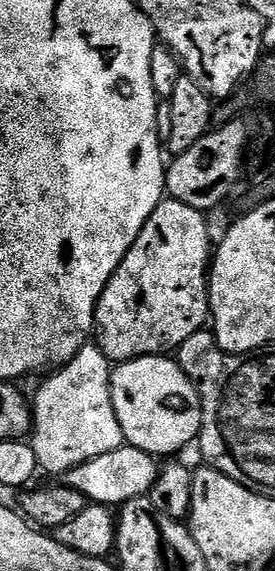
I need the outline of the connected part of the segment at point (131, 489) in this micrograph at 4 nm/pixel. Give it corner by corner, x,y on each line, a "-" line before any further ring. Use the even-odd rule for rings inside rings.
124,445
113,449
113,453
104,453
102,457
93,457
85,465
77,465
61,476
62,486
77,489
87,498
88,504
118,509
123,504
150,496
153,485
159,479
161,463
158,458
141,449

